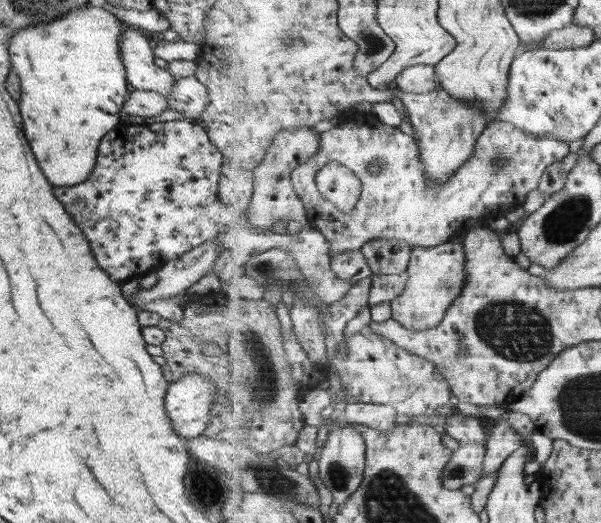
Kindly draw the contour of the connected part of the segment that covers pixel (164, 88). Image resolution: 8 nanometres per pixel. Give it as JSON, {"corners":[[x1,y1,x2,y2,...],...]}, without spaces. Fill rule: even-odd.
{"corners":[[120,18,115,19,124,31,119,48,128,87,138,91,154,91,166,98,172,91,174,78,167,69,162,70,154,64,153,49,146,42,143,31,130,28]]}

